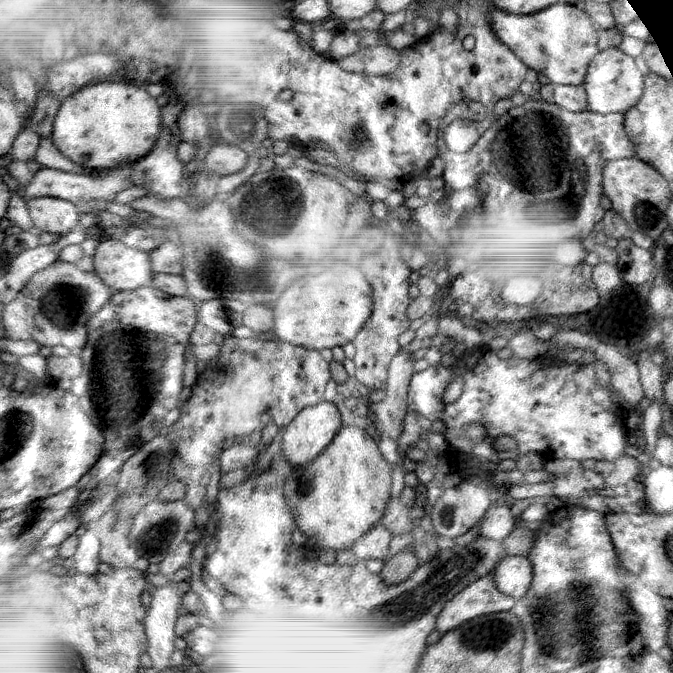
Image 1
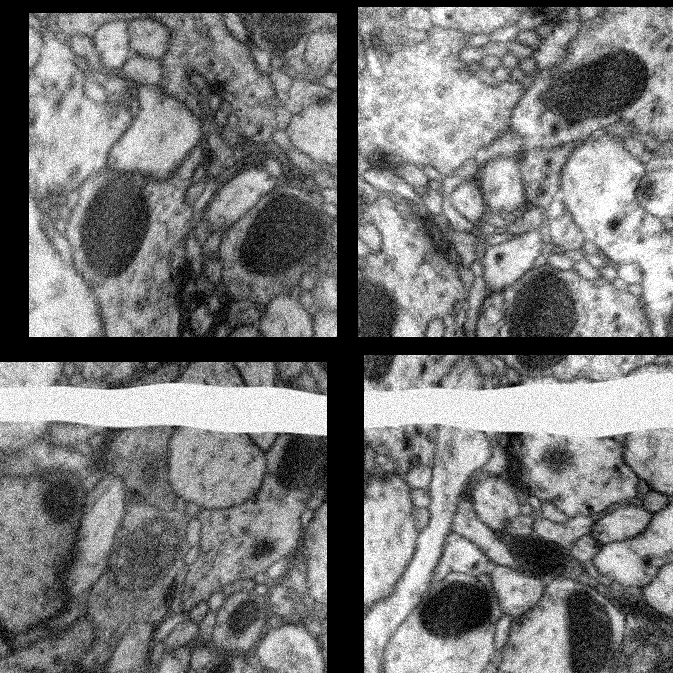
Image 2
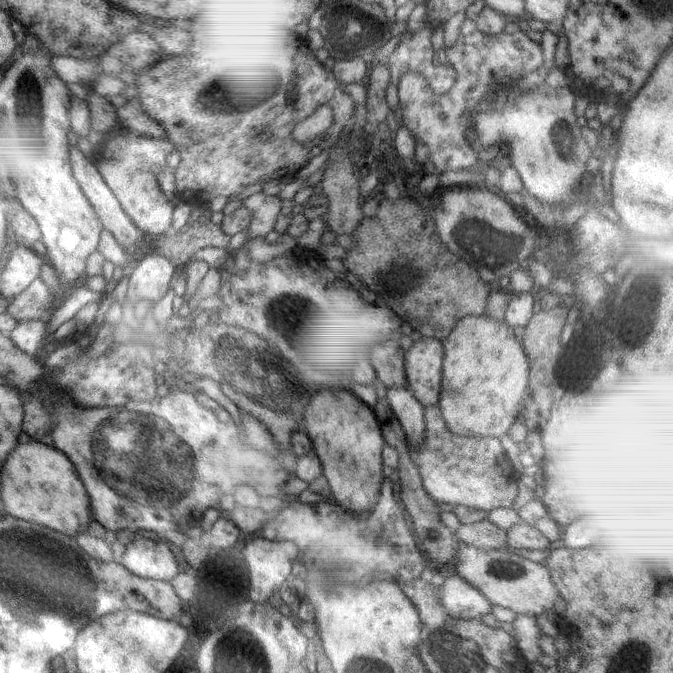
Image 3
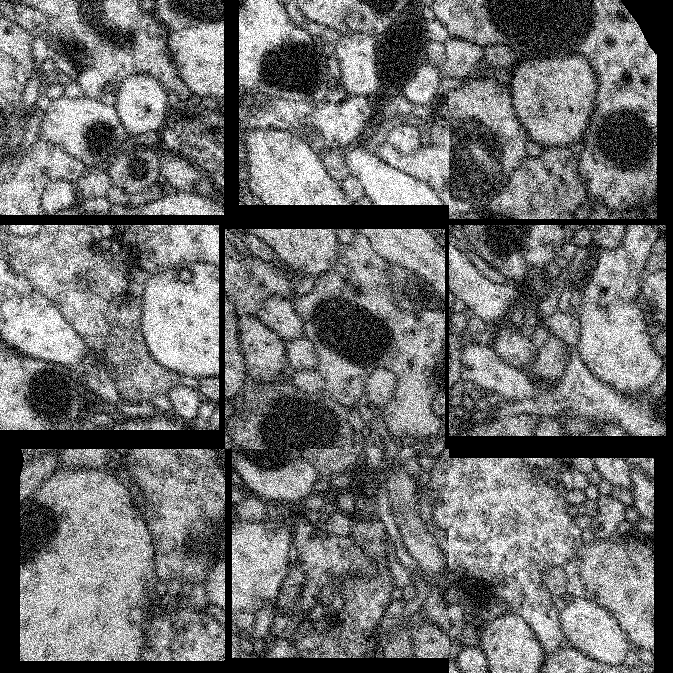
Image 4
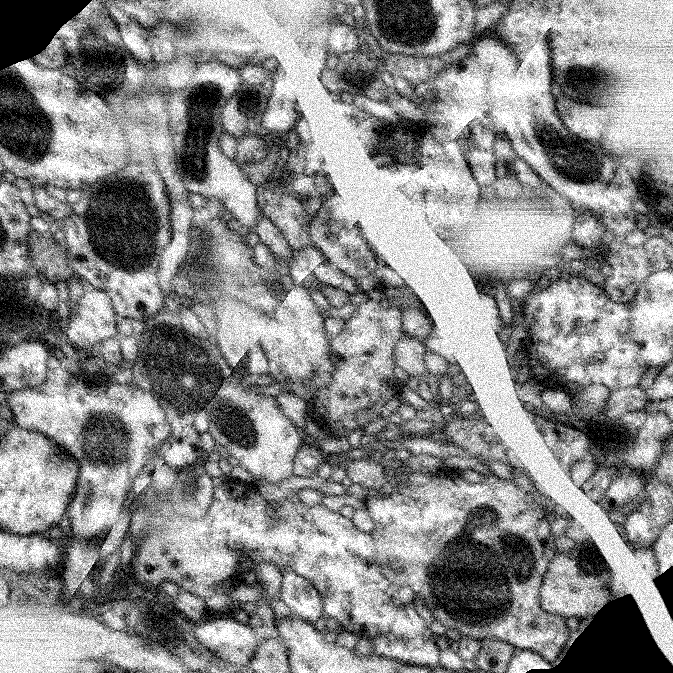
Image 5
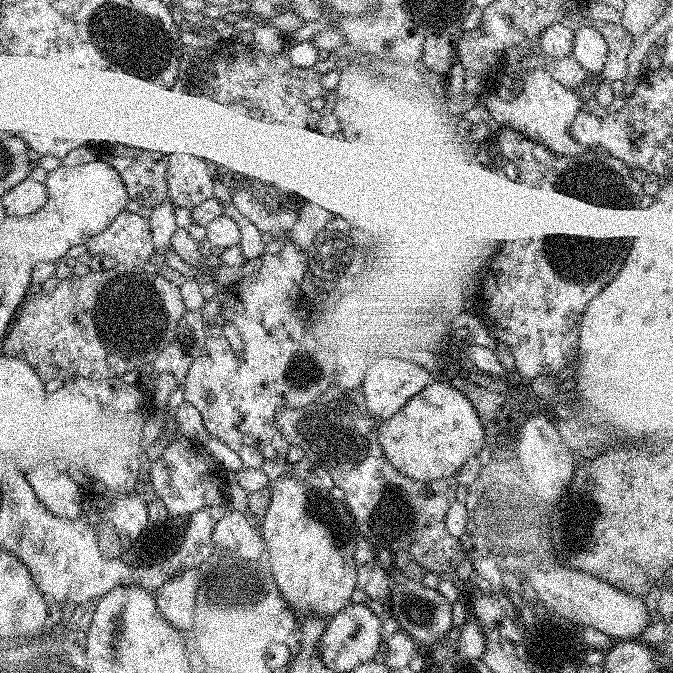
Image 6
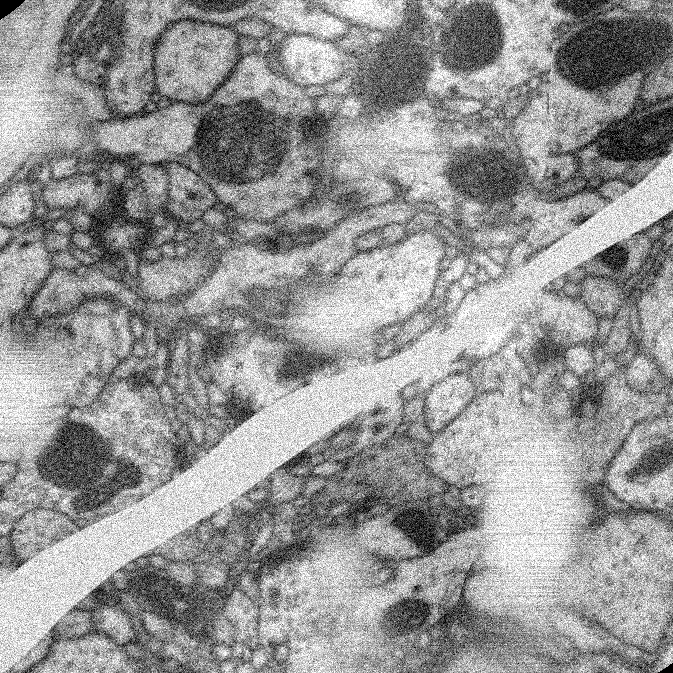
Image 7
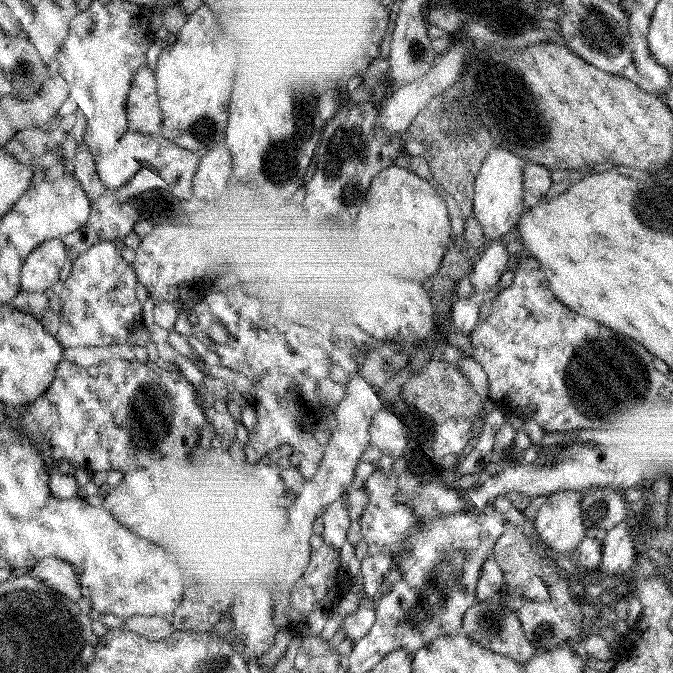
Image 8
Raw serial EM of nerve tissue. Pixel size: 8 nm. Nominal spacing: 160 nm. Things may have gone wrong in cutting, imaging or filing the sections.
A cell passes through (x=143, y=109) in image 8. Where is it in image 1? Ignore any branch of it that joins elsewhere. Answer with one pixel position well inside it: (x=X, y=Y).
(x=120, y=268)

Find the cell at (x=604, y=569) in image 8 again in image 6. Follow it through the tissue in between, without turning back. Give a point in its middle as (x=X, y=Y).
(x=588, y=49)

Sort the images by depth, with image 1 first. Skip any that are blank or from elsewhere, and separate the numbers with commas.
1, 5, 7, 3, 4, 2, 6, 8

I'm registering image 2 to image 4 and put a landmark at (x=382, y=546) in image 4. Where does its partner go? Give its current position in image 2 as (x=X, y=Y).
(x=279, y=114)

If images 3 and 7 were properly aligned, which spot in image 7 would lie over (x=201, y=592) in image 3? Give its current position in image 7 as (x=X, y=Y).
(x=374, y=66)

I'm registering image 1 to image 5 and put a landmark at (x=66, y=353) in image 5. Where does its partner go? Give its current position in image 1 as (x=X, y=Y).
(x=89, y=234)

